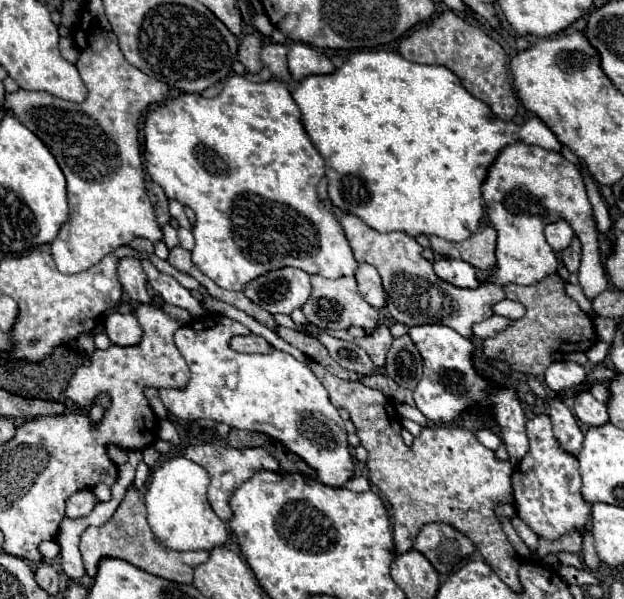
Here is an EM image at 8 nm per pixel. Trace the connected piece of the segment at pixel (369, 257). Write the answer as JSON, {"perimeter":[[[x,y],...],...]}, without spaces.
{"perimeter":[[[344,214],[340,218],[340,224],[344,228],[344,234],[352,246],[354,258],[358,262],[368,262],[374,264],[384,290],[386,290],[386,302],[390,316],[406,326],[416,326],[416,324],[444,324],[464,338],[474,338],[472,326],[476,322],[482,322],[490,318],[492,306],[504,300],[504,290],[496,282],[484,282],[476,288],[456,288],[444,280],[440,280],[432,264],[422,258],[422,246],[416,242],[416,238],[404,234],[404,232],[388,232],[380,234],[366,226],[358,216],[354,214]]]}

